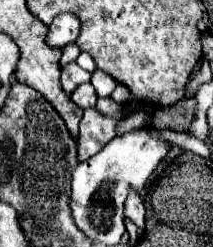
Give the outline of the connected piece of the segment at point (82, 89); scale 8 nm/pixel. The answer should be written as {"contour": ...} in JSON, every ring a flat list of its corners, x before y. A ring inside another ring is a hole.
{"contour":[[83,83,79,85,73,93,71,93,71,101,75,105,79,105,81,109,89,109,89,107,95,107,97,103,97,95,95,95,95,89,91,83]]}

